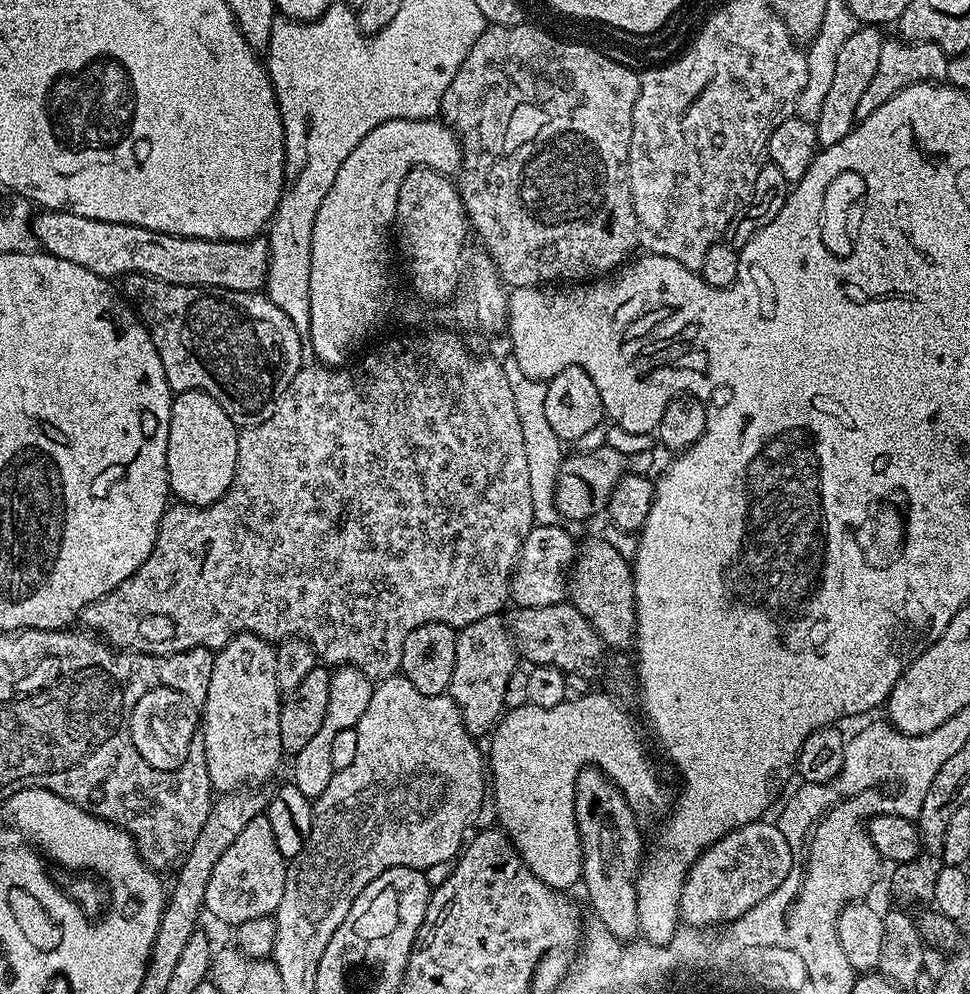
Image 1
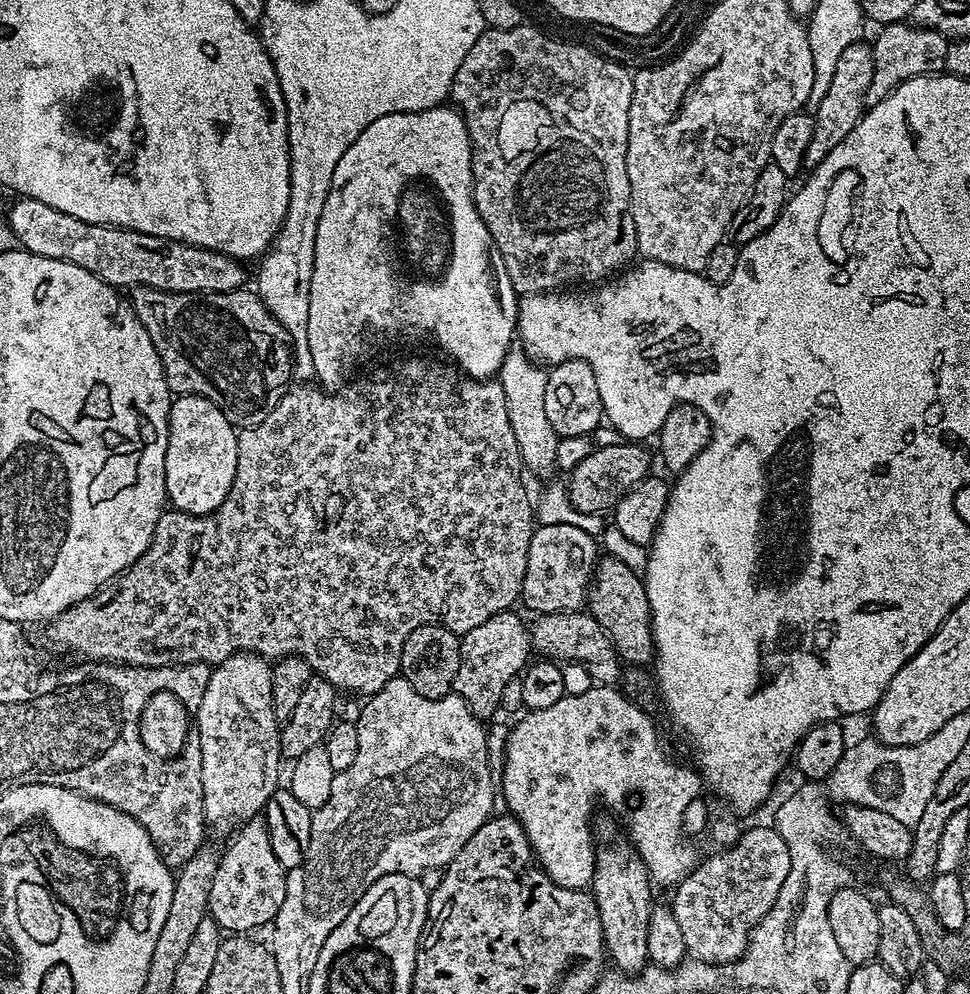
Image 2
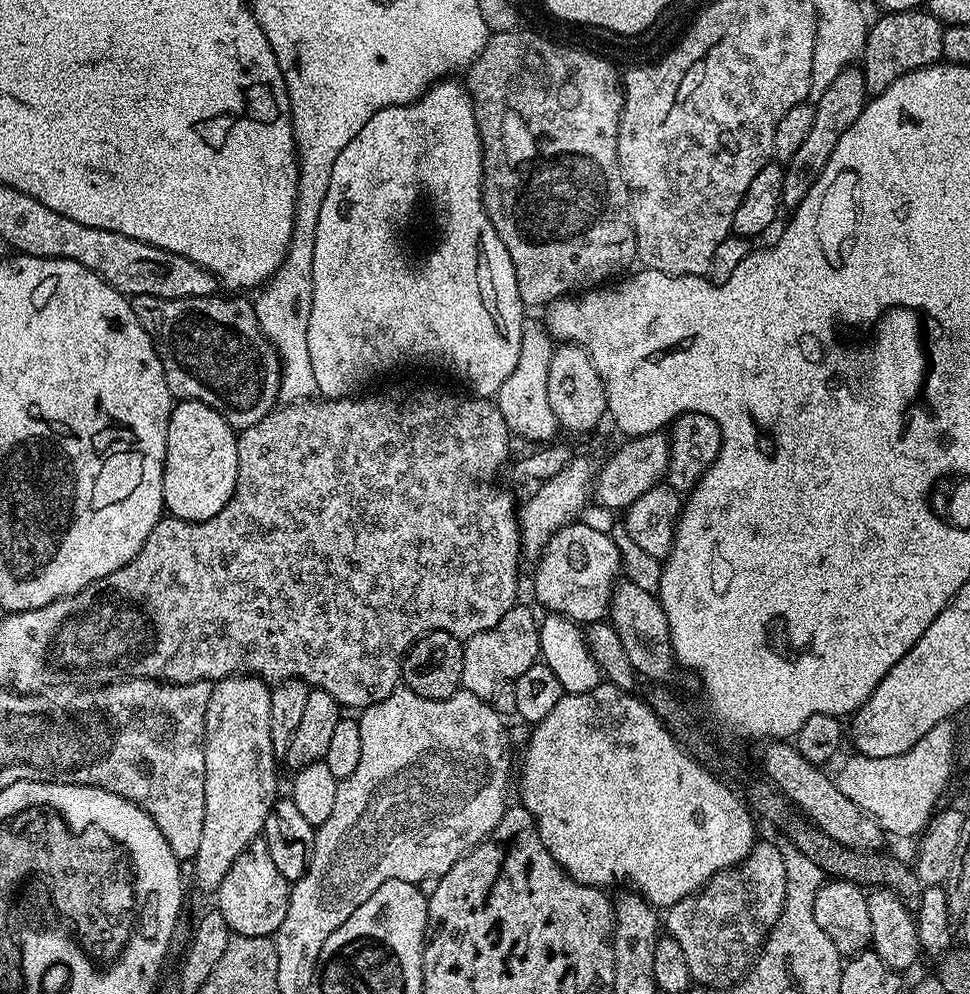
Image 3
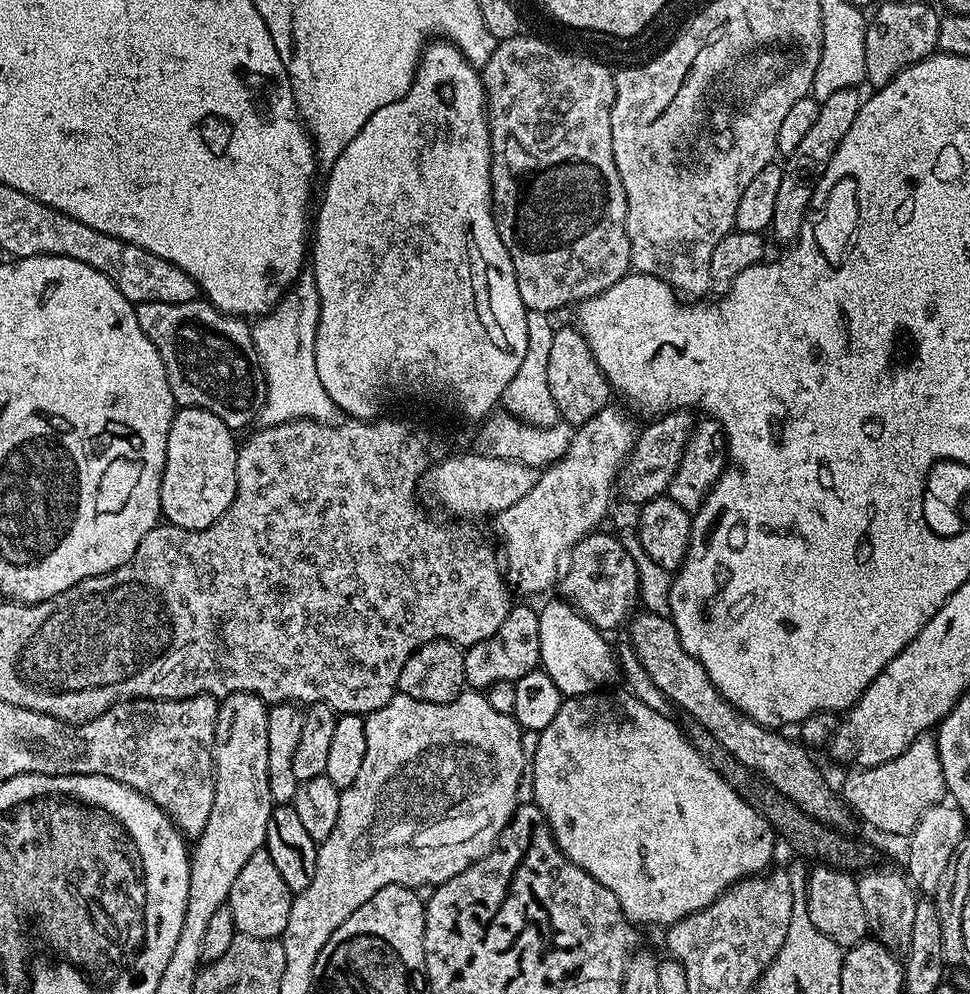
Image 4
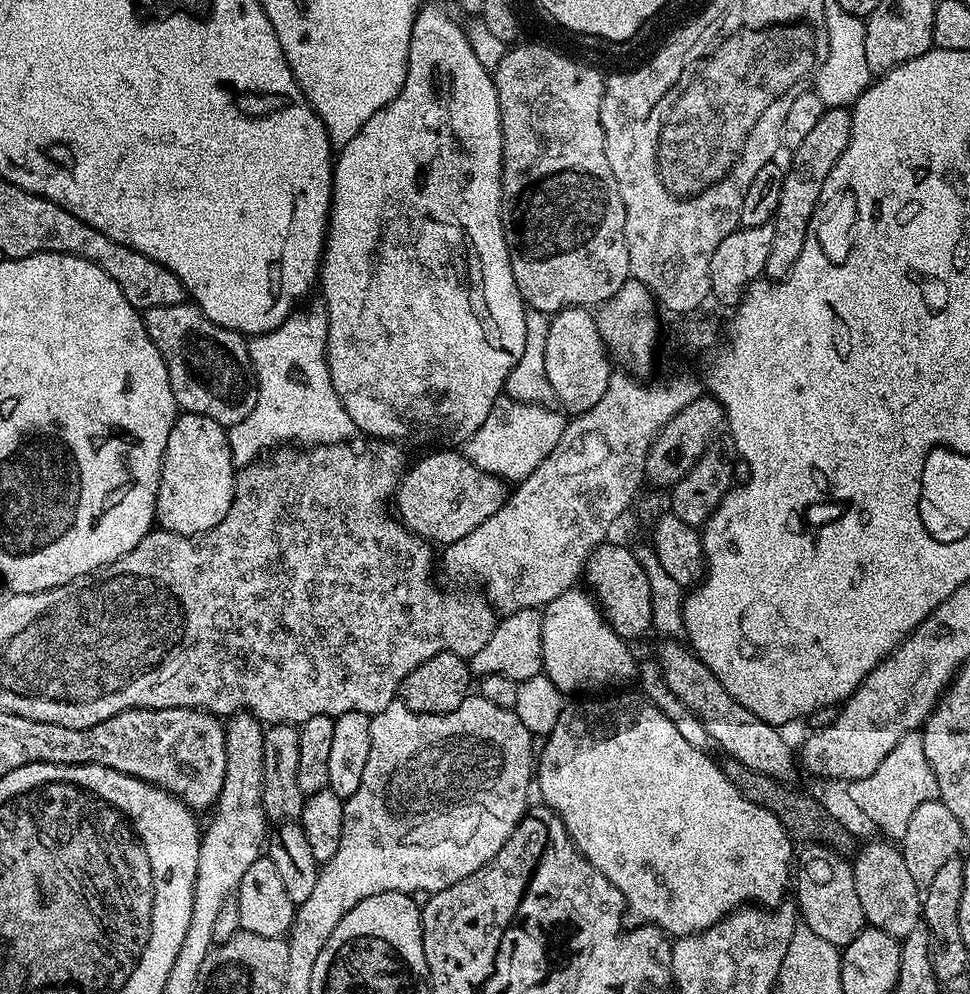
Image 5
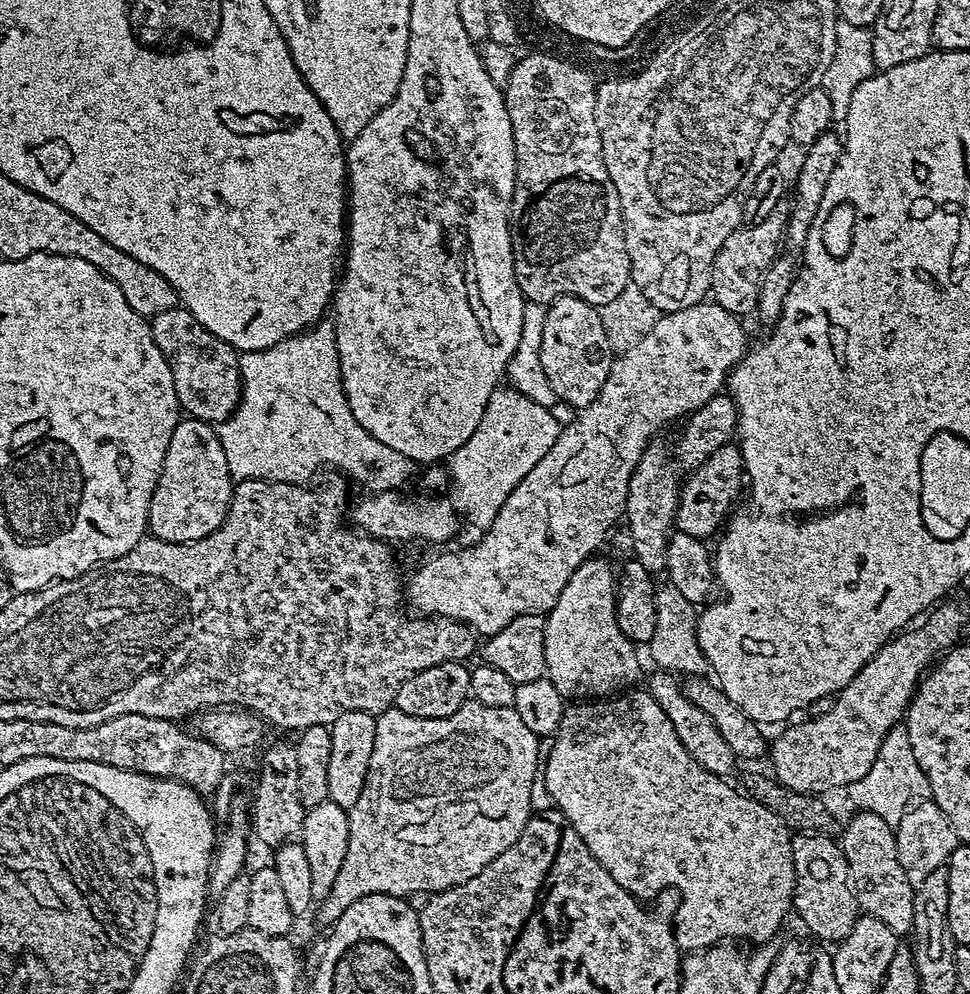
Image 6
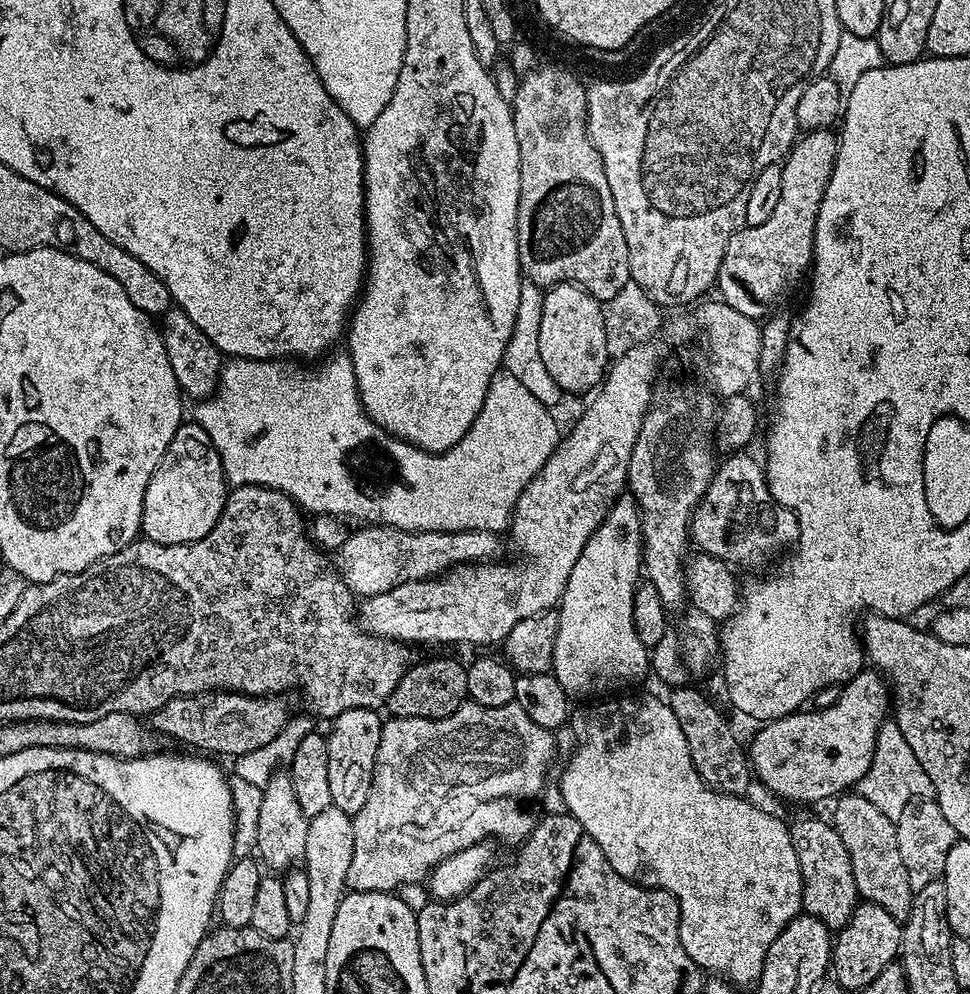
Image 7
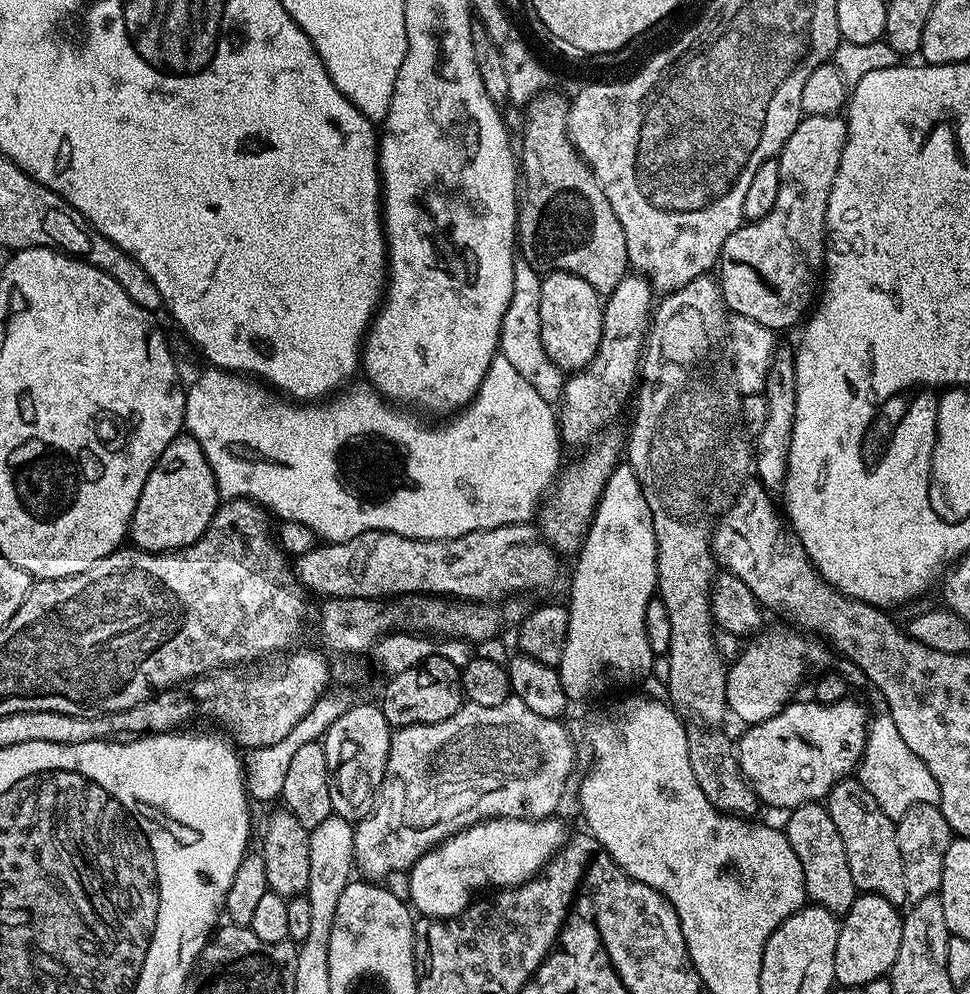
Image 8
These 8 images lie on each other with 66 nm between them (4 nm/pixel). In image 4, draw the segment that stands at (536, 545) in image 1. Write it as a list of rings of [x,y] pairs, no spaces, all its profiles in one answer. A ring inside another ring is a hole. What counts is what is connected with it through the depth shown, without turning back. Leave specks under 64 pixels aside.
[[[604,531],[592,532],[577,542],[559,577],[558,589],[559,595],[576,611],[581,612],[593,626],[605,634],[612,634],[615,628],[623,629],[629,623],[630,614],[637,611],[640,599],[639,578],[634,561],[626,554],[620,539]]]

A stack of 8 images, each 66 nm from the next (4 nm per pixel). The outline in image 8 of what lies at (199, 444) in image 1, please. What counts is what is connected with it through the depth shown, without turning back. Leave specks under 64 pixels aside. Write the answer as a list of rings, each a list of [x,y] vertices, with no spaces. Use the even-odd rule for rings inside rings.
[[[187,434],[175,436],[170,446],[166,446],[166,450],[162,450],[162,454],[154,462],[146,478],[146,486],[142,486],[138,506],[134,506],[132,515],[131,543],[144,552],[175,552],[178,548],[190,546],[195,540],[203,538],[204,531],[210,526],[221,503],[222,497],[202,446],[198,446],[193,436]]]

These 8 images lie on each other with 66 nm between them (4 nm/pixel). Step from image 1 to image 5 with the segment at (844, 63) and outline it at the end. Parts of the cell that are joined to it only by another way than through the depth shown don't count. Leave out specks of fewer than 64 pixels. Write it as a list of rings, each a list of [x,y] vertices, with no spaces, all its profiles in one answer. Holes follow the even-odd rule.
[[[825,108],[814,130],[810,130],[802,146],[794,150],[796,161],[787,165],[782,182],[782,198],[778,198],[778,210],[772,221],[774,242],[770,242],[770,258],[766,258],[763,270],[767,279],[773,282],[784,280],[794,262],[798,262],[798,254],[802,254],[802,246],[806,246],[806,230],[810,226],[810,218],[814,218],[818,198],[825,195],[830,170],[834,170],[838,158],[842,158],[851,133],[852,113],[848,108]]]

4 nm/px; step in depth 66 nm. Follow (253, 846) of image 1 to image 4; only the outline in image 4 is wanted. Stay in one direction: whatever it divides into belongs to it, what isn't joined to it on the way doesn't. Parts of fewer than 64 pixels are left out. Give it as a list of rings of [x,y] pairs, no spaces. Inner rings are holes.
[[[261,850],[250,854],[250,862],[246,862],[246,866],[242,866],[238,873],[238,878],[234,878],[234,886],[230,886],[226,907],[230,914],[234,914],[234,926],[239,935],[274,940],[283,937],[286,930],[293,895],[282,874],[278,874],[274,867],[270,854],[267,850]]]

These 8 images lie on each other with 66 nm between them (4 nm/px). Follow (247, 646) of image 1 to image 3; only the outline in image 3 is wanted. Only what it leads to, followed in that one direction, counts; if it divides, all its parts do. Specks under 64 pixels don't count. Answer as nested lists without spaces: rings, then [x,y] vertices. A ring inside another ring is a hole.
[[[241,674],[227,680],[215,681],[210,702],[206,706],[206,814],[202,818],[202,842],[191,861],[192,876],[202,891],[215,894],[220,889],[226,870],[234,866],[238,854],[251,846],[252,841],[263,833],[264,823],[270,814],[272,804],[278,798],[276,792],[276,764],[274,742],[270,740],[270,698],[269,685],[255,676]]]

